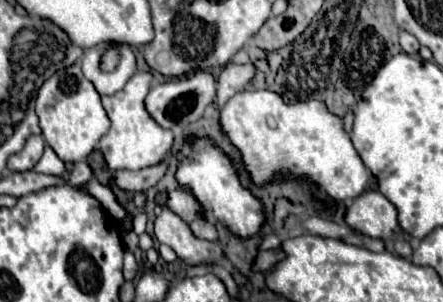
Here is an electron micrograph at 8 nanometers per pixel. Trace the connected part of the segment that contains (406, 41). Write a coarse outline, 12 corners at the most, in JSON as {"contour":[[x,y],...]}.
{"contour":[[409,32],[399,34],[401,48],[417,56],[419,54],[419,42]]}

